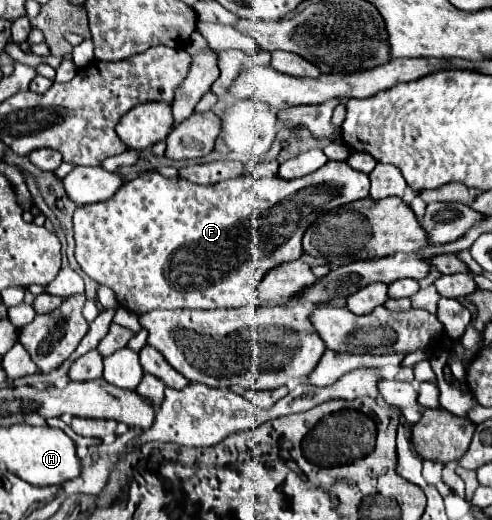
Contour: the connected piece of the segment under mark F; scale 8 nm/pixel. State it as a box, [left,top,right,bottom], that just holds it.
[73,161,369,315]

